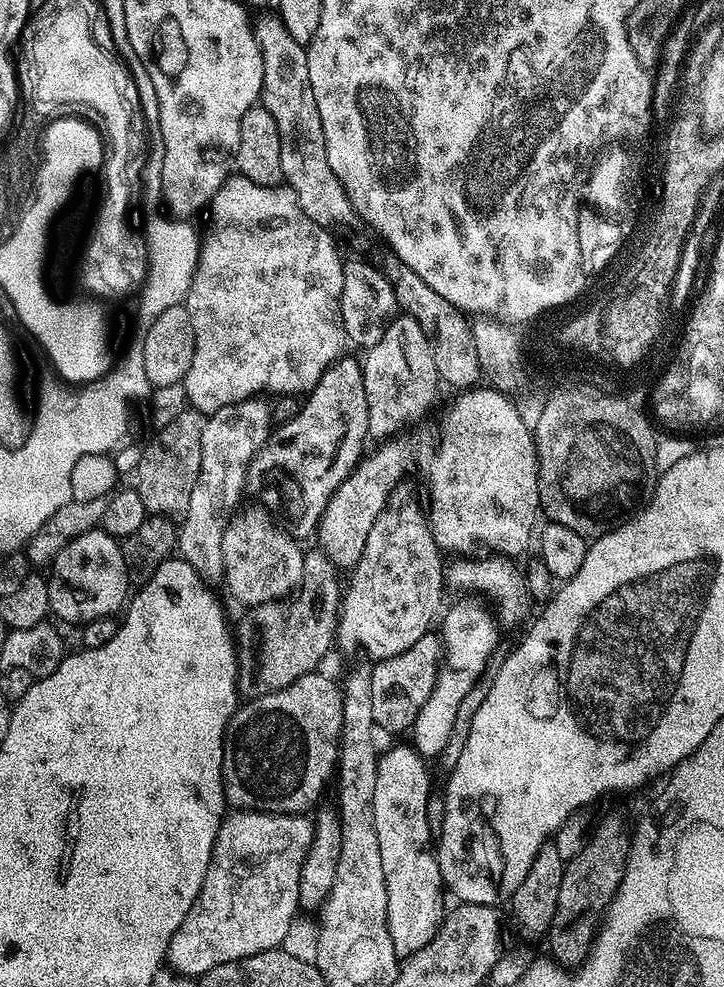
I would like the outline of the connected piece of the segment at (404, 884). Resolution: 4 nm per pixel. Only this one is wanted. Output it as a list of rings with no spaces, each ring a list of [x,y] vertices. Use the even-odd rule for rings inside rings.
[[[392,748],[384,752],[377,762],[377,786],[374,791],[374,827],[378,832],[379,853],[382,854],[382,869],[385,874],[388,926],[394,950],[400,958],[412,956],[422,946],[434,938],[446,915],[446,889],[440,876],[440,867],[436,861],[434,838],[430,834],[430,825],[426,822],[428,789],[428,768],[425,757],[416,753],[415,748]]]

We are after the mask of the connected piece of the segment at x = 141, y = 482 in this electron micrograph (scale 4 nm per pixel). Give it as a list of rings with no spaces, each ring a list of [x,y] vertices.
[[[184,411],[170,425],[159,429],[148,445],[143,445],[141,460],[134,469],[134,487],[151,515],[180,518],[190,506],[190,493],[194,491],[194,482],[198,482],[198,470],[202,466],[200,428],[204,422],[201,413]]]

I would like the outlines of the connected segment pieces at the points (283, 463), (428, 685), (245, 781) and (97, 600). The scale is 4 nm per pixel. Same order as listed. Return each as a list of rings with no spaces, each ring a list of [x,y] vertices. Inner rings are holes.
[[[347,358],[335,360],[322,374],[318,386],[307,393],[298,418],[290,418],[290,422],[279,425],[260,447],[260,453],[253,458],[248,468],[248,480],[256,484],[277,484],[284,491],[284,512],[288,515],[286,531],[293,540],[304,542],[311,532],[313,535],[319,529],[320,519],[330,498],[365,455],[364,440],[368,439],[366,386],[361,361]]]
[[[429,634],[418,638],[418,642],[410,646],[410,650],[402,650],[402,654],[375,661],[372,667],[371,703],[373,722],[377,729],[385,728],[388,732],[404,733],[411,729],[418,718],[418,710],[422,710],[426,698],[430,698],[430,690],[434,690],[441,659],[442,641],[439,635]]]
[[[320,670],[311,672],[290,682],[290,686],[282,690],[262,694],[237,707],[230,718],[228,729],[224,731],[222,750],[224,798],[233,809],[294,816],[311,813],[321,803],[320,795],[323,794],[328,779],[331,781],[337,771],[343,722],[341,685],[335,684],[330,677],[323,676],[322,673]]]
[[[93,530],[74,538],[58,553],[50,565],[52,576],[47,577],[53,617],[83,626],[98,618],[115,617],[125,607],[130,585],[120,546],[121,541],[113,536],[107,536],[102,530]]]

